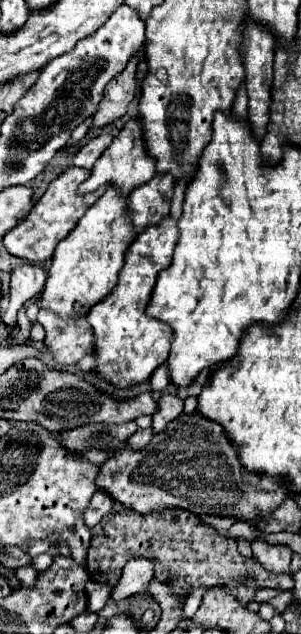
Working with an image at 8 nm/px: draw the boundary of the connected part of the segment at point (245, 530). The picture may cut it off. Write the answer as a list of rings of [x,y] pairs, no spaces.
[[[245,522],[233,524],[231,530],[229,530],[229,536],[231,536],[231,538],[245,538],[245,540],[249,540],[249,542],[259,540],[259,532],[255,532],[255,530],[253,530],[249,524],[245,524]]]

